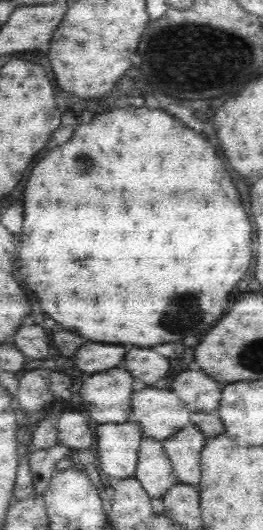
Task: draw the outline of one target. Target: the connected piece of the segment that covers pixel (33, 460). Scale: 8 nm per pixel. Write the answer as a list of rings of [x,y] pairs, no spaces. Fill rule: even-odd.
[[[54,445],[49,449],[42,450],[31,449],[31,453],[28,454],[28,463],[32,469],[35,492],[42,494],[50,486],[50,481],[57,471],[58,462],[76,455],[76,452],[77,449],[64,445]]]

